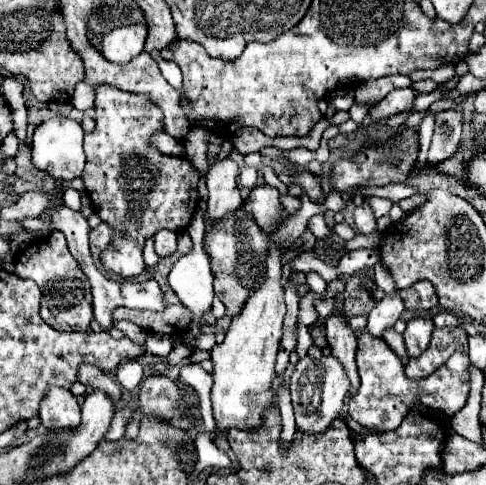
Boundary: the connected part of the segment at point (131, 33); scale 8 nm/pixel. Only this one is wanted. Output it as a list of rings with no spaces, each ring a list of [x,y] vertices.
[[[141,24],[115,28],[101,40],[101,54],[115,64],[127,64],[143,52],[147,30]]]

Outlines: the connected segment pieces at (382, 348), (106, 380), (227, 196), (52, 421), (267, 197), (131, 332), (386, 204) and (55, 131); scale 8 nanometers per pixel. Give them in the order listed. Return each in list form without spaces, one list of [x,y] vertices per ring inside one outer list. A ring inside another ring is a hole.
[[[367,330],[355,332],[357,338],[357,370],[361,386],[355,398],[349,402],[349,414],[355,422],[365,428],[375,428],[377,432],[395,430],[403,418],[409,414],[411,406],[423,404],[431,410],[441,410],[447,416],[457,414],[469,396],[469,356],[455,352],[445,366],[441,366],[433,376],[423,380],[409,380],[403,372],[401,358],[381,340]]]
[[[83,364],[79,368],[79,382],[83,382],[85,386],[89,386],[93,390],[103,390],[105,394],[109,394],[109,398],[113,402],[119,402],[121,400],[119,384],[111,376],[107,376],[105,372],[101,372],[99,368],[95,368],[91,364]]]
[[[221,160],[207,170],[207,190],[209,190],[209,208],[207,214],[211,220],[223,218],[227,212],[237,210],[243,204],[243,198],[237,190],[239,166],[233,160]]]
[[[49,388],[39,406],[39,418],[49,430],[75,428],[81,422],[81,408],[69,390]]]
[[[261,184],[251,190],[251,196],[249,196],[249,200],[245,200],[243,210],[247,214],[251,214],[255,218],[255,222],[267,234],[271,234],[271,230],[275,230],[275,218],[279,218],[279,214],[283,214],[279,198],[281,198],[281,194],[277,192],[277,188]]]
[[[117,320],[117,322],[115,322],[115,328],[119,328],[127,338],[131,338],[131,340],[135,340],[135,342],[139,342],[139,344],[143,344],[145,338],[147,338],[147,332],[145,332],[145,330],[141,330],[137,324],[127,322],[127,320]]]
[[[367,198],[367,202],[369,202],[371,208],[373,208],[375,220],[381,218],[381,216],[385,216],[385,214],[389,214],[389,210],[391,210],[391,206],[393,206],[393,202],[389,202],[389,200],[385,200],[385,198]]]
[[[51,118],[35,128],[33,132],[33,146],[31,146],[31,162],[39,172],[45,172],[47,176],[55,180],[73,180],[81,176],[85,166],[85,154],[83,154],[83,128],[69,118]]]

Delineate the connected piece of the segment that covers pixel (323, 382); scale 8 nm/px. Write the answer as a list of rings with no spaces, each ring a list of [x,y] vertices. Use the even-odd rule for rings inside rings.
[[[303,356],[295,364],[295,372],[291,376],[291,398],[293,398],[297,428],[307,436],[325,432],[331,426],[331,422],[341,416],[347,390],[349,390],[349,380],[337,358],[321,356],[319,360],[311,360],[309,356]],[[311,380],[317,380],[317,382],[311,382]]]

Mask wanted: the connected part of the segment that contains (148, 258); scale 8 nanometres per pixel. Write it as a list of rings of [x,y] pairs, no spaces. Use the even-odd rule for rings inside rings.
[[[149,237],[143,249],[143,258],[147,266],[153,267],[157,265],[160,257],[155,253],[153,238]]]

